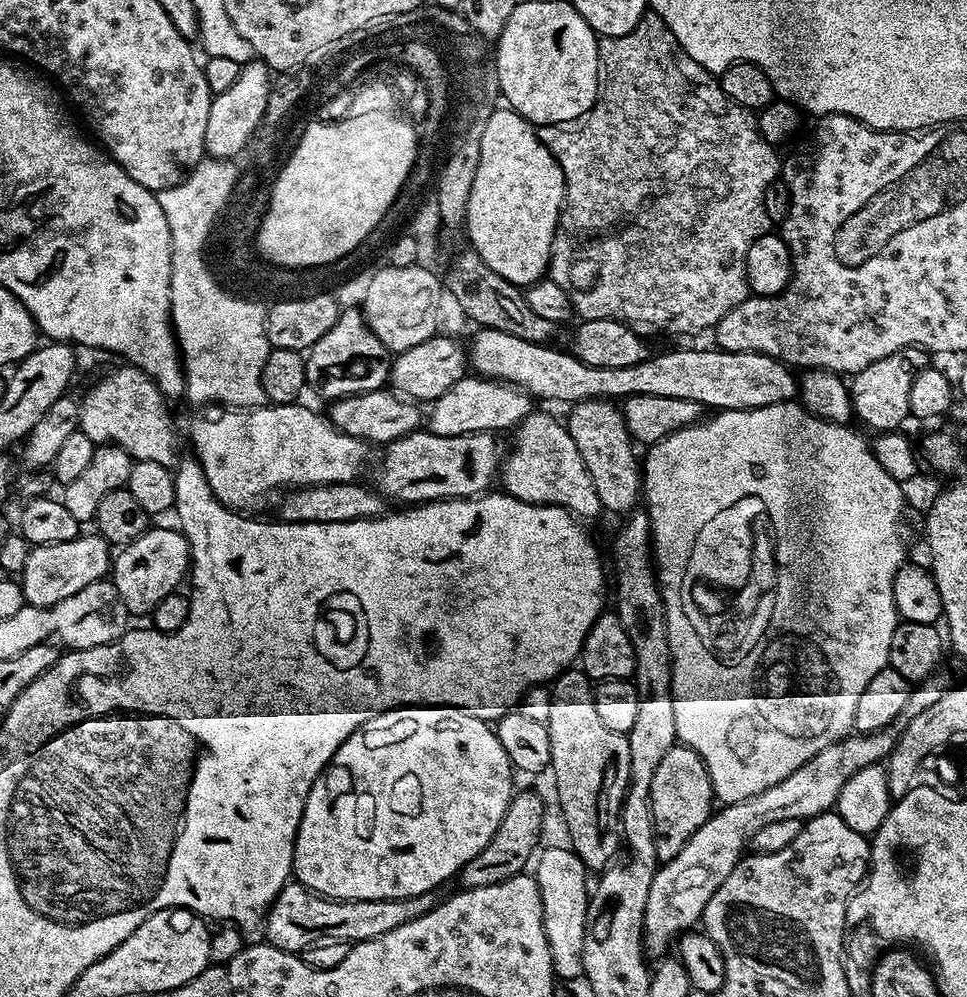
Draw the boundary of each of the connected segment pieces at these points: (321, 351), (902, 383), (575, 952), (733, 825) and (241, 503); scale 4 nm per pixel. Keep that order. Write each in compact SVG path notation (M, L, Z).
M359 307L347 308L341 311L340 317L314 342L314 346L307 349L304 369L308 379L307 387L312 388L320 396L325 396L325 401L341 400L343 396L357 396L368 392L366 386L366 374L364 368L368 366L368 358L380 356L382 342L370 330L370 326L364 321L363 311Z
M917 346L886 354L886 358L878 358L878 362L870 362L866 370L855 373L850 380L855 419L873 428L876 434L903 429L904 419L910 416L910 386L914 386L914 378L929 364L929 353Z
M571 847L548 848L539 853L535 861L536 885L542 894L542 914L546 926L546 942L550 946L552 970L557 977L564 980L580 980L584 974L582 966L582 938L586 938L586 910L590 888L588 884L589 869L578 858Z
M892 730L849 734L843 740L826 746L826 750L818 750L818 754L810 758L810 762L802 762L802 766L798 766L798 770L794 770L790 778L782 778L782 782L770 786L770 790L762 790L762 794L754 794L754 798L746 798L737 804L725 804L719 810L713 811L712 817L702 826L698 826L690 842L686 842L686 846L678 850L678 858L663 861L656 869L654 882L650 882L650 898L646 898L646 910L644 911L642 947L645 953L649 957L663 957L667 953L664 951L671 944L673 947L677 938L695 929L701 923L706 910L706 902L710 902L710 898L714 898L714 890L718 890L718 886L722 886L722 882L730 878L730 870L734 870L736 863L745 855L744 844L746 848L746 845L758 834L758 830L762 830L762 826L770 826L770 822L786 822L787 820L807 822L824 812L835 809L842 786L845 786L846 782L863 767L887 761L888 755L896 747L896 738L897 733Z
M297 402L295 404L273 404L269 403L267 406L255 407L247 410L224 410L221 416L216 416L213 420L200 420L192 428L192 448L200 465L204 468L206 474L206 482L210 486L210 490L224 505L233 510L248 510L244 508L252 508L260 499L263 498L267 492L272 492L275 488L284 490L288 489L302 489L302 488L314 488L321 484L350 484L357 479L356 476L360 472L360 467L364 464L364 448L366 449L365 441L357 440L354 436L348 436L344 432L339 432L338 429L333 426L323 416L315 416L308 408L303 408L303 403Z

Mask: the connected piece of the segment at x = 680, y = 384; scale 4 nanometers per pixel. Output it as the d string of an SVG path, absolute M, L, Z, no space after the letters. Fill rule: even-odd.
M477 327L475 331L472 341L467 341L466 344L466 360L471 371L489 380L515 384L517 388L527 392L537 401L565 400L566 405L573 406L582 400L658 394L662 398L690 398L690 402L698 402L710 410L735 410L737 408L761 408L771 404L787 404L795 401L798 396L797 373L784 361L775 360L774 357L761 352L726 352L717 350L715 347L686 346L686 348L678 349L677 352L664 352L661 356L649 355L648 359L634 366L595 368L582 362L568 350L559 352L558 349L548 344L526 342L526 338L514 338L514 334L506 334L502 330L493 328Z

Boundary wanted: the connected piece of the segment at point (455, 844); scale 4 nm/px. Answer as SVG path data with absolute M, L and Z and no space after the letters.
M409 706L407 708L391 708L389 712L378 714L374 718L370 718L358 730L354 730L354 734L350 734L350 738L346 738L346 742L342 742L342 746L334 754L334 758L329 762L327 768L320 773L320 777L314 782L314 786L308 791L306 798L306 806L304 813L300 819L300 825L296 831L296 845L294 846L294 858L292 859L292 870L295 879L301 884L305 884L312 892L317 892L319 896L326 896L329 900L398 900L408 899L414 895L422 895L427 892L435 893L439 884L444 884L448 879L455 877L459 873L462 866L466 866L466 862L470 862L470 858L474 858L474 854L478 854L486 846L486 842L490 842L490 838L494 838L494 834L498 830L498 826L502 822L502 818L506 814L508 804L514 795L514 787L512 788L512 776L514 777L514 769L510 758L506 758L506 750L502 750L502 742L498 742L495 731L485 721L479 720L477 716L471 712L462 710L461 708L442 708L439 706Z

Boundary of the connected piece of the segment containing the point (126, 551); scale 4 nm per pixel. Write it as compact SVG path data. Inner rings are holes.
M149 527L148 531L143 532L137 540L131 540L129 544L123 545L117 551L120 553L117 556L115 553L114 559L111 561L110 581L116 587L125 610L133 617L147 617L154 610L154 606L158 606L158 602L162 602L162 598L166 598L172 592L177 591L181 587L180 583L183 580L185 583L186 577L189 575L192 551L188 549L188 539L184 537L183 532L175 527L172 528Z

